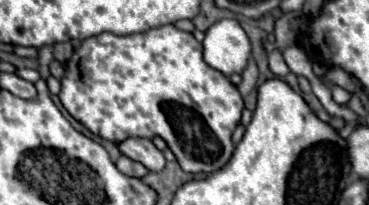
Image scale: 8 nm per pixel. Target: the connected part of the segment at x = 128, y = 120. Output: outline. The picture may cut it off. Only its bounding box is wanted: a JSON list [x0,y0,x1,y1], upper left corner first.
[58,24,244,174]

